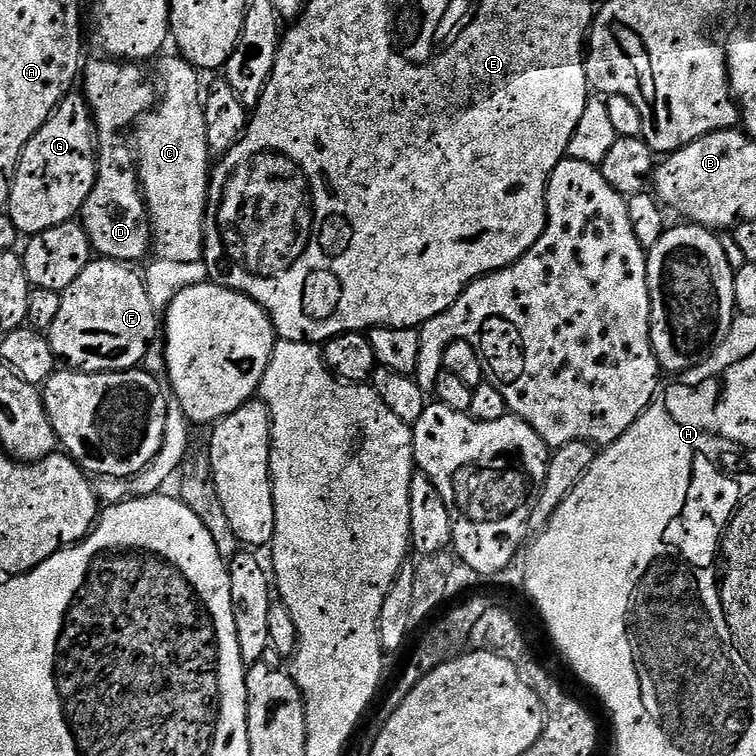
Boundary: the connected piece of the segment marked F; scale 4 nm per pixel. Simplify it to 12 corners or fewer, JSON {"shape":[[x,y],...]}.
{"shape":[[93,259],[46,335],[81,372],[131,372],[158,305],[123,260]]}

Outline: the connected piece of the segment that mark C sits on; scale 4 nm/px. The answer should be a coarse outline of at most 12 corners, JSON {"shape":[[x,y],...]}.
{"shape":[[165,55],[137,123],[157,255],[203,259],[212,155],[199,71]]}

